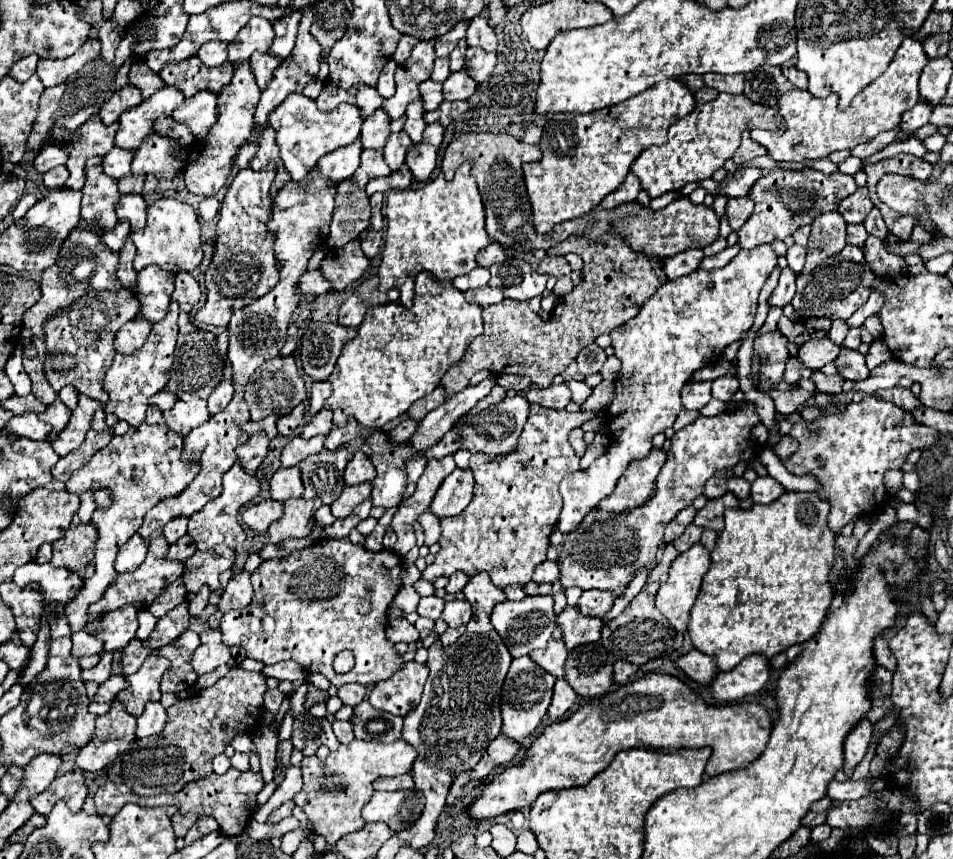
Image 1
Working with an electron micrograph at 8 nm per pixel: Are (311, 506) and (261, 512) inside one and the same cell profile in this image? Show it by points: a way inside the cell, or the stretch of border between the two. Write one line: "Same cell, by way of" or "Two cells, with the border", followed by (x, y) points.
Two cells, with the border (266, 535), (268, 529), (270, 528), (270, 525), (272, 523), (275, 523), (283, 515), (283, 502)

